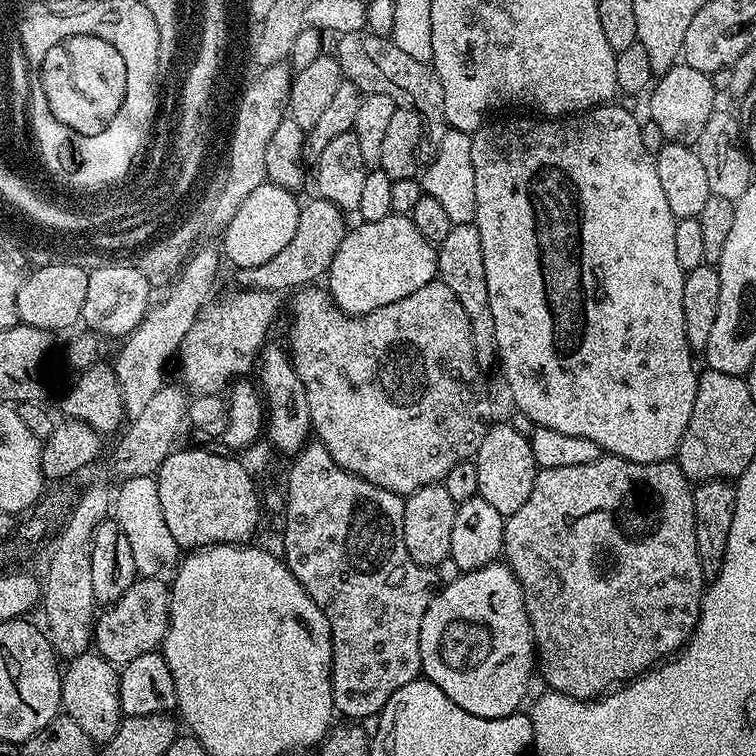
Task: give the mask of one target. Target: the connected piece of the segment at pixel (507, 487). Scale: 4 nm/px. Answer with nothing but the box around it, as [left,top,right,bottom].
[474,422,538,518]

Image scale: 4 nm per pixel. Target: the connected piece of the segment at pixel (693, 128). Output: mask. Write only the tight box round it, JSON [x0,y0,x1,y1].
[646,62,718,145]

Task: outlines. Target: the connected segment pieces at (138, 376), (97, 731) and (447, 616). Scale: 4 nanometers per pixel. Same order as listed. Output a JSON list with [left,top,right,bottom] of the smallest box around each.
[[114,247,222,419],[60,650,122,746],[420,562,538,718]]

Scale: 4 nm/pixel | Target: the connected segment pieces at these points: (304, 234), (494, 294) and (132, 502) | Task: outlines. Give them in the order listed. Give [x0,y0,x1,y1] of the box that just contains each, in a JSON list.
[[239,198,346,294],[470,102,698,462],[114,475,182,577]]

